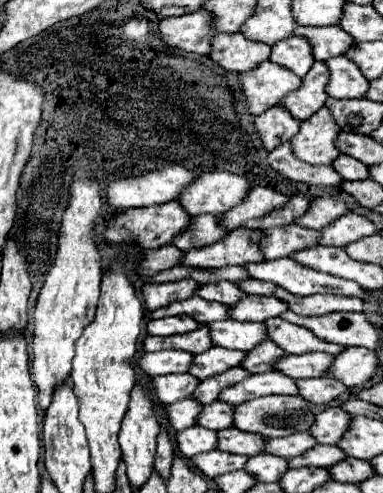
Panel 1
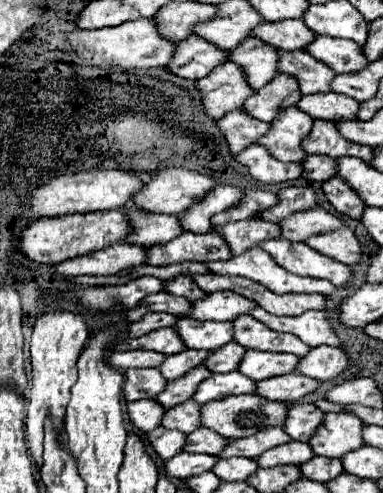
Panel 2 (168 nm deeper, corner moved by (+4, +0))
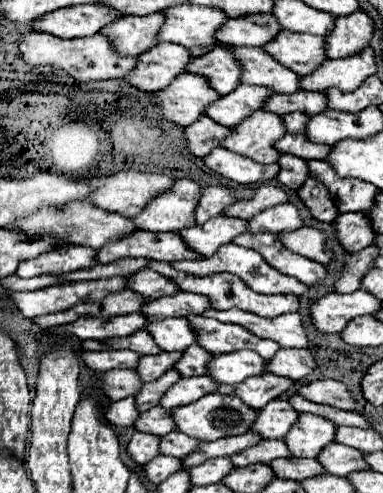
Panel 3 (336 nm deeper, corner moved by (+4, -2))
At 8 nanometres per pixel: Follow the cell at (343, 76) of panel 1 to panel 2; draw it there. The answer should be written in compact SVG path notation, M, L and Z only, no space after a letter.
M280 51L280 73L294 75L304 95L330 93L330 81L336 77L326 63L310 57L310 53L304 51Z

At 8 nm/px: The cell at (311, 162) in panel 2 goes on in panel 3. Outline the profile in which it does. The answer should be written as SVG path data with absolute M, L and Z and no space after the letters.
M282 153L278 159L280 165L280 173L278 173L278 181L288 187L288 189L298 189L302 187L302 183L310 177L308 173L308 165L304 159L296 157L296 155L288 155Z

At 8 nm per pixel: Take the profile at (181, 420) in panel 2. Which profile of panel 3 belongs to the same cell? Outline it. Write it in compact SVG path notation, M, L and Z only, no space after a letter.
M152 407L150 411L144 411L138 415L134 421L134 429L142 433L152 433L152 435L166 435L174 431L174 423L170 419L170 413L162 407Z

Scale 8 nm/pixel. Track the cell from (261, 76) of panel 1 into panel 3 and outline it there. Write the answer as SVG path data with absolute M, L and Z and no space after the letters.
M182 73L170 87L154 91L154 105L160 109L162 119L186 127L194 123L202 109L216 101L220 95L200 75Z

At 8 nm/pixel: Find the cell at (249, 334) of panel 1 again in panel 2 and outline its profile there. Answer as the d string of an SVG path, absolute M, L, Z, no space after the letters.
M182 317L174 325L188 349L220 349L234 339L232 323L214 321L194 321L192 317Z

